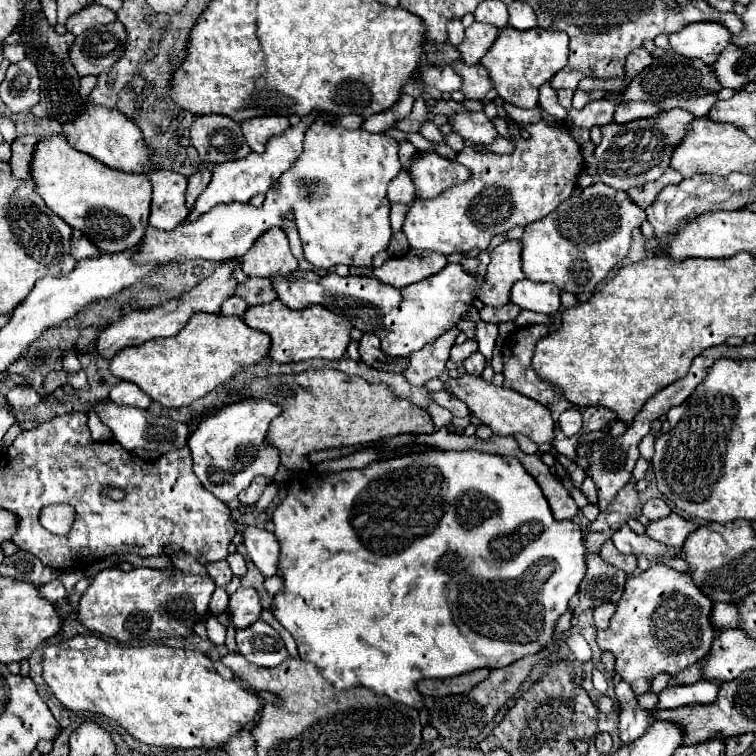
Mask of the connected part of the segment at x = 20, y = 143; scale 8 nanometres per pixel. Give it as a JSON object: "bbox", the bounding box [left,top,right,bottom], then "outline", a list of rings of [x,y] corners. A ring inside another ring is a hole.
{"bbox":[10,136,42,180],"outline":[[[20,136],[12,142],[10,164],[12,164],[12,174],[16,178],[24,178],[24,180],[30,178],[30,160],[40,140],[42,140],[40,136]]]}

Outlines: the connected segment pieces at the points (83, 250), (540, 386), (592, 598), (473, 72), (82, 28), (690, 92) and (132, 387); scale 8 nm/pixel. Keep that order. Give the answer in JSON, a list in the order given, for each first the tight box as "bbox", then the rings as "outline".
[{"bbox":[70,228,102,260],"outline":[[[72,228],[70,234],[70,254],[74,260],[84,260],[84,258],[96,258],[96,254],[102,254],[102,250],[98,250],[96,246],[92,246],[92,242],[88,240],[86,234],[82,234],[82,230]]]},{"bbox":[502,312,574,422],"outline":[[[556,312],[556,314],[550,316],[550,322],[548,322],[548,324],[530,324],[530,326],[518,328],[518,330],[512,332],[510,336],[506,336],[504,346],[502,346],[502,358],[504,358],[504,372],[502,372],[502,374],[504,374],[504,386],[506,386],[506,388],[512,388],[512,390],[516,390],[516,392],[520,392],[520,394],[524,394],[524,396],[536,400],[536,402],[540,402],[540,404],[544,404],[546,408],[550,408],[552,418],[554,418],[556,422],[558,422],[558,416],[560,416],[564,410],[574,408],[574,406],[562,398],[562,392],[560,392],[558,386],[552,386],[552,384],[548,384],[548,382],[542,382],[542,380],[534,374],[530,362],[532,362],[532,354],[534,354],[536,342],[538,342],[540,338],[544,338],[550,330],[558,328],[558,326],[560,326],[560,314]]]},{"bbox":[574,552,626,616],"outline":[[[588,552],[586,564],[588,564],[588,572],[576,594],[574,616],[578,616],[584,608],[596,608],[606,602],[616,604],[622,596],[624,582],[626,582],[624,570],[604,562],[600,554]]]},{"bbox":[452,60,492,100],"outline":[[[456,60],[456,62],[452,62],[452,70],[456,70],[456,74],[460,74],[460,78],[462,78],[460,90],[466,98],[480,100],[492,90],[492,82],[490,82],[490,76],[484,70],[484,66],[480,66],[480,64],[466,66],[462,60]]]},{"bbox":[66,4,116,34],"outline":[[[90,4],[86,8],[82,8],[80,12],[72,14],[68,20],[66,20],[66,30],[72,32],[72,34],[82,34],[94,26],[100,26],[100,24],[110,24],[116,20],[116,12],[112,12],[110,8],[106,6],[98,6],[98,4]]]},{"bbox":[624,52,720,102],"outline":[[[666,52],[658,58],[652,60],[650,66],[646,66],[634,80],[632,84],[626,88],[624,92],[624,102],[630,100],[648,100],[648,102],[660,102],[662,98],[698,98],[698,96],[706,96],[712,92],[718,92],[720,84],[716,80],[716,76],[712,74],[710,66],[696,60],[696,58],[684,58],[676,52]]]},{"bbox":[110,382,152,408],"outline":[[[130,382],[114,384],[110,390],[110,400],[116,404],[126,404],[126,406],[132,404],[138,408],[148,408],[152,402],[136,384],[130,384]]]}]

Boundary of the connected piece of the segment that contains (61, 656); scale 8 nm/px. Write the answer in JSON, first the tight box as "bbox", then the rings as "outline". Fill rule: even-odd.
{"bbox":[42,634,276,750],"outline":[[[78,634],[78,636],[72,636],[68,640],[62,640],[60,644],[52,644],[52,646],[46,646],[44,648],[44,654],[42,654],[42,678],[46,680],[46,684],[50,686],[50,690],[54,692],[54,696],[62,702],[64,708],[68,710],[74,710],[74,712],[96,712],[96,714],[102,714],[114,722],[118,722],[118,726],[122,726],[128,734],[132,734],[136,740],[144,742],[144,744],[150,744],[150,746],[172,746],[172,748],[206,748],[206,750],[212,750],[212,748],[220,748],[224,746],[224,742],[234,734],[238,732],[240,728],[244,728],[248,722],[254,720],[254,716],[260,712],[264,700],[268,702],[276,702],[276,698],[272,698],[272,694],[266,694],[264,692],[264,698],[262,694],[256,694],[256,692],[250,692],[250,690],[244,690],[240,688],[234,680],[226,680],[222,676],[218,676],[212,668],[212,660],[202,654],[202,652],[196,652],[196,650],[182,650],[182,648],[170,648],[170,646],[142,646],[142,647],[126,647],[120,646],[120,644],[114,644],[114,642],[108,642],[108,640],[102,640],[98,636],[88,636],[88,634]]]}

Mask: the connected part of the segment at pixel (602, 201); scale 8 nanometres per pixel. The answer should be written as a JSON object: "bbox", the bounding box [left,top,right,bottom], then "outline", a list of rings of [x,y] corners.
{"bbox":[522,184,646,294],"outline":[[[594,184],[584,188],[580,194],[574,194],[566,202],[562,202],[552,214],[546,218],[532,222],[524,228],[522,236],[522,270],[528,280],[532,282],[550,282],[556,284],[560,290],[568,290],[572,294],[592,292],[608,272],[628,254],[630,248],[630,234],[632,228],[640,226],[646,220],[646,212],[638,208],[626,192],[614,190],[606,184]]]}

